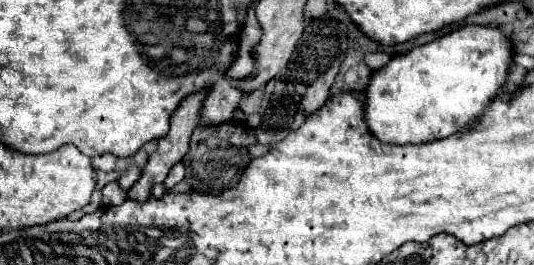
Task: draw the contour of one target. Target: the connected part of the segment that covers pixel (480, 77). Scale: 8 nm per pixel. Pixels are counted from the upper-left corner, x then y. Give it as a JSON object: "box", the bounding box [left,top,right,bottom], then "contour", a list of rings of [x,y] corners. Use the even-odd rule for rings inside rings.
{"box":[364,26,512,144],"contour":[[[462,26],[438,40],[432,40],[430,44],[424,44],[424,46],[418,46],[418,48],[412,48],[410,52],[406,54],[398,54],[394,56],[388,64],[384,64],[380,70],[374,70],[372,76],[370,76],[370,82],[366,86],[366,98],[364,98],[364,120],[370,128],[370,134],[376,136],[378,140],[382,140],[384,144],[422,144],[422,142],[432,142],[432,140],[440,140],[440,138],[446,138],[450,134],[456,134],[460,132],[462,128],[466,128],[468,124],[472,124],[480,112],[484,112],[484,108],[496,98],[496,94],[500,92],[502,84],[506,82],[506,76],[508,76],[508,66],[512,64],[512,44],[508,44],[506,36],[498,30],[498,28],[492,28],[492,26]]]}

